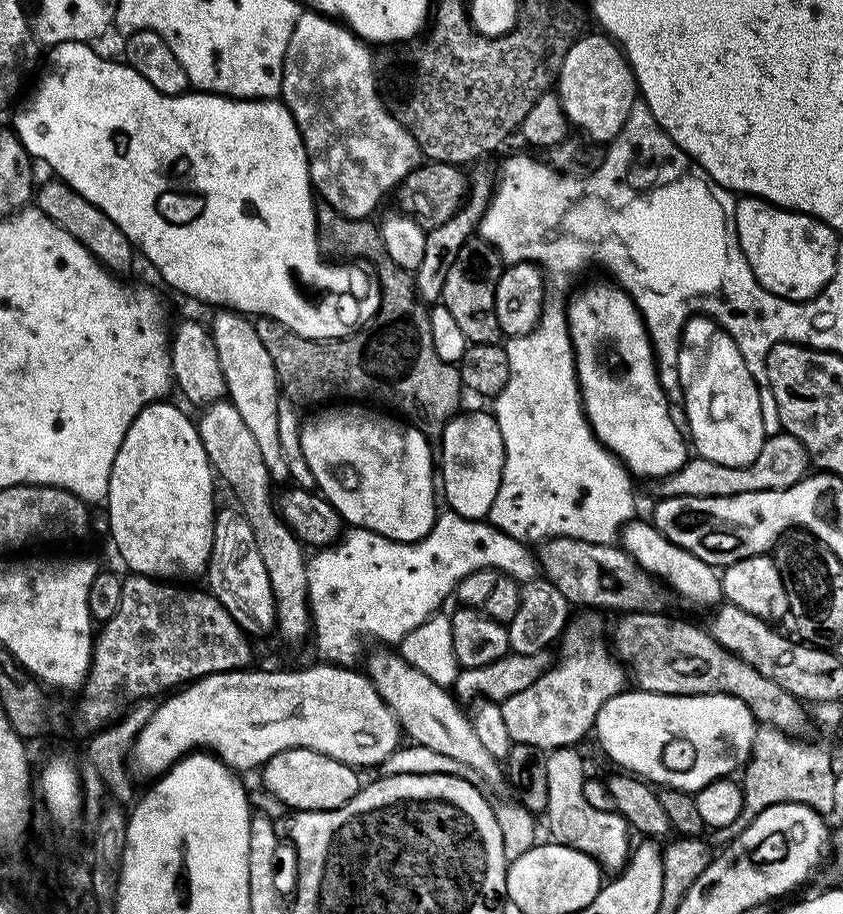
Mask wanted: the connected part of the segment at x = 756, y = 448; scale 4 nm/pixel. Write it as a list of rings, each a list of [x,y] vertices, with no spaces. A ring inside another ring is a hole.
[[[712,318],[695,319],[685,323],[684,345],[676,356],[680,388],[684,391],[684,416],[688,419],[686,432],[695,455],[710,462],[722,462],[722,466],[741,468],[758,458],[766,439],[764,412],[760,409],[761,385],[752,377],[738,346],[719,323]]]

